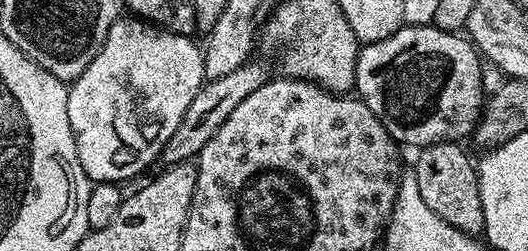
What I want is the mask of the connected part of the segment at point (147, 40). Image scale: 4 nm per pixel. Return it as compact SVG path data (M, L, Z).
M120 16L109 28L105 44L93 56L85 72L68 87L70 126L82 170L92 183L113 182L123 184L126 178L139 174L151 161L163 153L165 144L177 124L185 116L185 108L193 104L193 96L205 81L203 76L203 51L191 43L186 34L164 30L138 16Z

